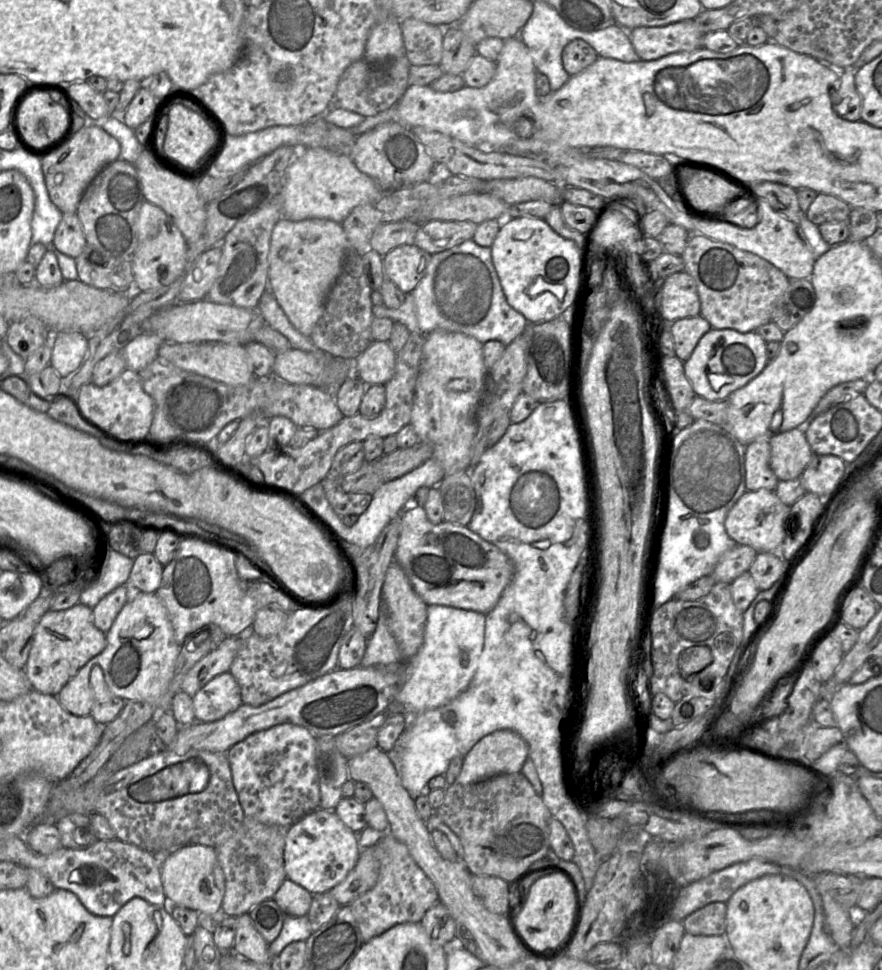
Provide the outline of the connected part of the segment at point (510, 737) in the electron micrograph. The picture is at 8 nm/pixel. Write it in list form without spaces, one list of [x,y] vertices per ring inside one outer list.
[[[502,729],[480,739],[464,756],[456,782],[471,784],[498,774],[518,773],[528,758],[527,742],[515,731]]]

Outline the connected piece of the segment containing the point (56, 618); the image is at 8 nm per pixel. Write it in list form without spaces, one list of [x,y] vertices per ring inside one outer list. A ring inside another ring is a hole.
[[[77,603],[73,607],[46,612],[36,623],[33,642],[24,667],[32,689],[57,696],[66,683],[106,647],[106,634],[94,625],[93,609]]]

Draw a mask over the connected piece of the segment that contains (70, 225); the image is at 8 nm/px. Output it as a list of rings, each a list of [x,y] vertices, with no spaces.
[[[64,213],[55,231],[51,249],[77,258],[85,246],[86,239],[77,214]]]

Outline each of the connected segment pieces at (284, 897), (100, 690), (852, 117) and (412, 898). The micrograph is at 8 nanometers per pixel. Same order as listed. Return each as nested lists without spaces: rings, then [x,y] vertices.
[[[285,879],[273,896],[286,916],[307,916],[313,895],[290,879]]]
[[[100,666],[93,667],[90,673],[90,686],[94,695],[90,715],[96,722],[107,725],[122,712],[126,701],[109,689]]]
[[[855,71],[840,72],[838,88],[833,96],[833,110],[841,118],[856,122],[861,120],[862,99],[856,89]]]
[[[386,833],[379,841],[379,848],[384,850],[384,857],[376,885],[350,904],[364,943],[397,924],[420,923],[425,913],[439,902],[434,884],[414,861],[405,844]]]

